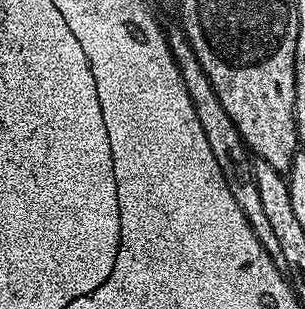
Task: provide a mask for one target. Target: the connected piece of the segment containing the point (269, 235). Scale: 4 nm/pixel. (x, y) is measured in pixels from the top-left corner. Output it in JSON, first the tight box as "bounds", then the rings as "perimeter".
{"bounds":[166,25,286,269],"perimeter":[[[178,25],[172,28],[169,26],[166,37],[168,48],[171,55],[175,57],[175,63],[179,67],[186,91],[193,96],[192,104],[198,113],[198,121],[202,121],[202,133],[206,133],[206,141],[210,141],[210,153],[214,153],[214,161],[218,161],[218,165],[222,169],[222,177],[226,177],[226,185],[230,189],[230,194],[233,195],[234,201],[238,201],[238,209],[242,209],[242,213],[246,213],[246,221],[250,221],[250,229],[254,229],[254,237],[258,237],[258,241],[262,241],[262,249],[266,249],[266,253],[270,253],[276,267],[283,269],[286,265],[286,256],[282,254],[280,242],[266,217],[258,194],[258,183],[254,181],[254,169],[252,168],[254,162],[252,152],[244,144],[244,139],[238,133],[234,121],[230,121],[230,113],[226,113],[226,109],[222,109],[222,101],[218,101],[218,97],[213,95],[213,87],[210,85],[209,78],[206,77],[197,55],[189,45],[183,28]]]}

